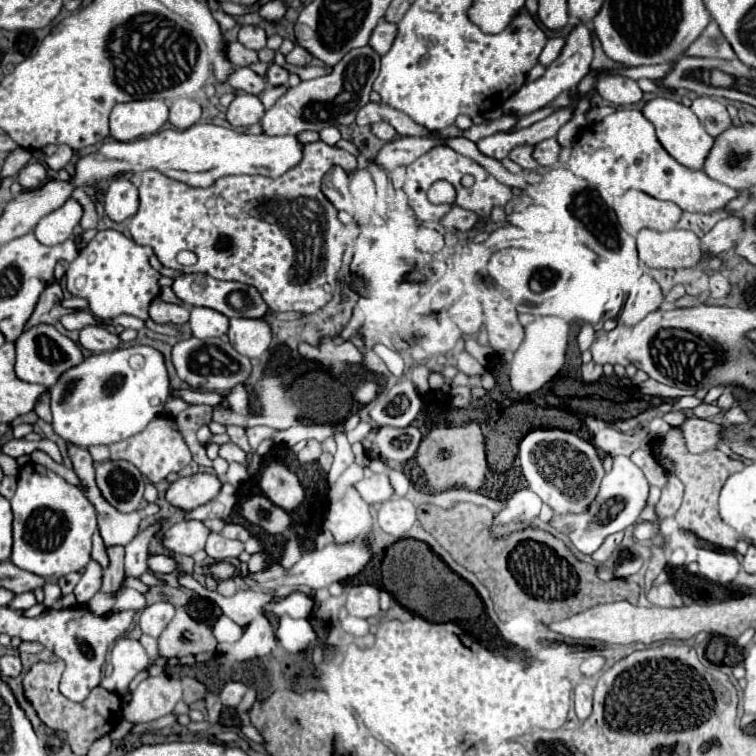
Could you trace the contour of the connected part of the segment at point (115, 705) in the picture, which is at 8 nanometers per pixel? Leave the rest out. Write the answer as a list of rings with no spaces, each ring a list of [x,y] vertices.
[[[39,661],[33,665],[31,671],[25,673],[23,689],[25,689],[27,699],[35,705],[41,721],[55,731],[65,731],[69,735],[69,743],[71,743],[73,753],[87,755],[89,745],[93,741],[97,741],[99,737],[107,735],[115,727],[115,719],[121,717],[121,713],[123,713],[121,697],[99,685],[91,691],[91,697],[87,697],[83,703],[73,703],[65,695],[61,695],[61,691],[59,691],[59,677],[61,677],[63,669],[65,669],[63,661],[55,661],[55,663]]]

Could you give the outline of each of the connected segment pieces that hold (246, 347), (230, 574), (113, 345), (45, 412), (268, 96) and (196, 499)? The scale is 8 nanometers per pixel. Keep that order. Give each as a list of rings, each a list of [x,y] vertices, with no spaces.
[[[231,319],[227,335],[231,345],[249,359],[259,359],[271,343],[271,329],[265,319]]]
[[[217,561],[217,563],[211,563],[207,567],[209,575],[219,579],[219,581],[227,581],[227,579],[235,579],[235,577],[243,577],[241,573],[237,573],[237,567],[229,561]]]
[[[89,325],[89,327],[81,329],[79,343],[81,343],[83,349],[99,353],[99,351],[113,351],[113,349],[117,349],[121,345],[121,339],[115,333],[109,333],[107,329],[103,329],[103,327]]]
[[[45,391],[39,399],[37,399],[37,403],[35,403],[35,409],[33,409],[41,419],[45,419],[45,421],[51,421],[51,409],[49,409],[49,391]]]
[[[267,85],[265,91],[263,91],[263,95],[261,95],[263,107],[265,107],[265,109],[271,109],[271,107],[275,105],[275,101],[277,101],[285,91],[287,91],[287,87],[277,87],[277,89],[273,89],[271,85]]]
[[[195,473],[191,477],[181,477],[171,483],[165,497],[171,505],[191,511],[215,499],[221,487],[223,483],[215,473]]]

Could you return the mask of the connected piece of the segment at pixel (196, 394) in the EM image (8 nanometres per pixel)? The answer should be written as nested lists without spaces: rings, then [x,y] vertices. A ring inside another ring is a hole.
[[[177,389],[171,391],[171,397],[179,397],[189,405],[217,405],[223,395],[213,393],[213,391],[195,391],[195,389]]]

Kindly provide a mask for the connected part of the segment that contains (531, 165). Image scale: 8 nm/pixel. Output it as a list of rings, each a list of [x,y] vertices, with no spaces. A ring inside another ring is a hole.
[[[533,145],[515,147],[515,149],[511,149],[509,159],[515,161],[517,165],[521,165],[521,167],[527,169],[527,171],[535,171],[535,169],[539,169],[539,163],[533,159],[533,149],[535,149]]]

